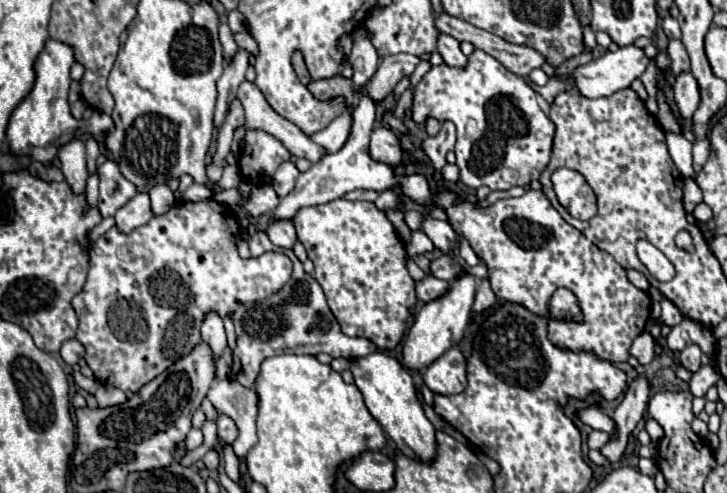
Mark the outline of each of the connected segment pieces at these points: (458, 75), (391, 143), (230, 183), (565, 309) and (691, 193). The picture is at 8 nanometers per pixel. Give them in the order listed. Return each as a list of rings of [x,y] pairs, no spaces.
[[[476,49],[468,57],[466,67],[450,67],[450,65],[432,67],[416,85],[412,119],[424,131],[426,121],[430,117],[438,119],[440,123],[452,121],[456,125],[458,131],[458,141],[454,147],[456,165],[460,167],[460,181],[472,189],[478,189],[482,185],[490,187],[492,191],[508,191],[516,185],[524,187],[532,179],[538,179],[550,161],[554,123],[540,109],[536,91],[522,77],[510,73],[498,59],[480,49]]]
[[[378,127],[370,135],[370,157],[380,163],[400,165],[404,163],[406,155],[400,147],[398,135],[388,127]]]
[[[226,167],[220,181],[212,183],[212,187],[214,189],[232,189],[232,187],[238,187],[240,179],[242,179],[242,175],[240,175],[238,167]]]
[[[560,287],[550,297],[550,319],[582,319],[582,311],[578,311],[578,299],[574,299],[574,293],[566,287]]]
[[[684,179],[684,209],[690,213],[694,211],[696,205],[700,205],[702,199],[702,191],[700,187],[692,181],[692,179]]]

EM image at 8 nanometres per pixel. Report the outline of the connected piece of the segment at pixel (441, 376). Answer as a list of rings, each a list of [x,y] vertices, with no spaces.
[[[452,347],[426,369],[422,369],[422,379],[432,393],[460,393],[466,387],[466,357]]]

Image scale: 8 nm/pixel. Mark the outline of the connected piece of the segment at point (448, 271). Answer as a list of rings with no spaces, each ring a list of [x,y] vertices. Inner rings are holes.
[[[442,255],[442,257],[430,261],[430,275],[444,279],[444,281],[452,281],[462,271],[464,271],[464,263],[458,261],[458,265],[456,265],[450,255]]]

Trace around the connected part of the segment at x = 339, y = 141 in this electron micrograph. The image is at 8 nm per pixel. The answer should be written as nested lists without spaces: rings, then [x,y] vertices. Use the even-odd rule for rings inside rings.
[[[346,109],[326,129],[310,135],[310,139],[314,139],[314,143],[318,143],[320,147],[324,147],[326,151],[338,151],[344,145],[348,133],[350,133],[350,123],[352,123],[350,109]]]

